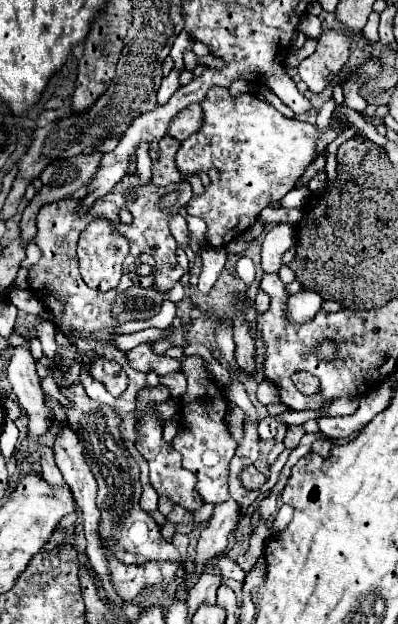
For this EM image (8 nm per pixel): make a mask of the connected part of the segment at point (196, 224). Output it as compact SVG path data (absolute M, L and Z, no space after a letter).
M187 216L187 222L189 222L189 230L191 234L197 238L197 244L203 248L207 248L207 226L201 218L195 218L195 216Z

